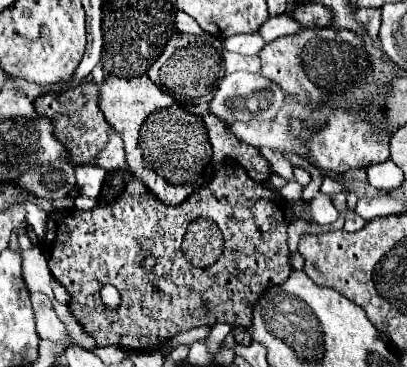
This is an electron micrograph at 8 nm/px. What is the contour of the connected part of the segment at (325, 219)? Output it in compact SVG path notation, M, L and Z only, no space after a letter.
M318 193L310 203L310 213L312 213L312 219L320 225L326 225L326 223L334 223L338 219L338 211L336 207L332 205L332 199L324 193Z

